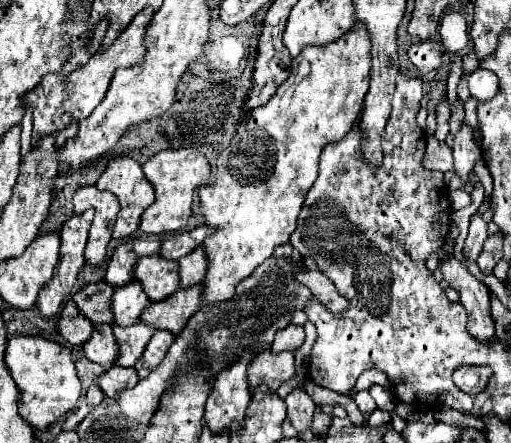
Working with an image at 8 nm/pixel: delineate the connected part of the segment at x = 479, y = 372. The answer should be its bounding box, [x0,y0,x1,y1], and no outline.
[453,366,493,392]

